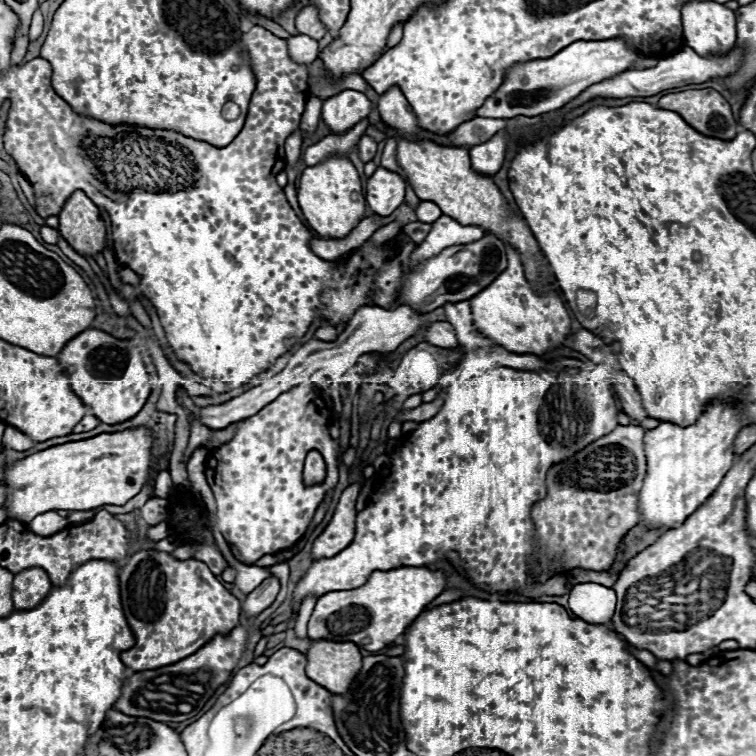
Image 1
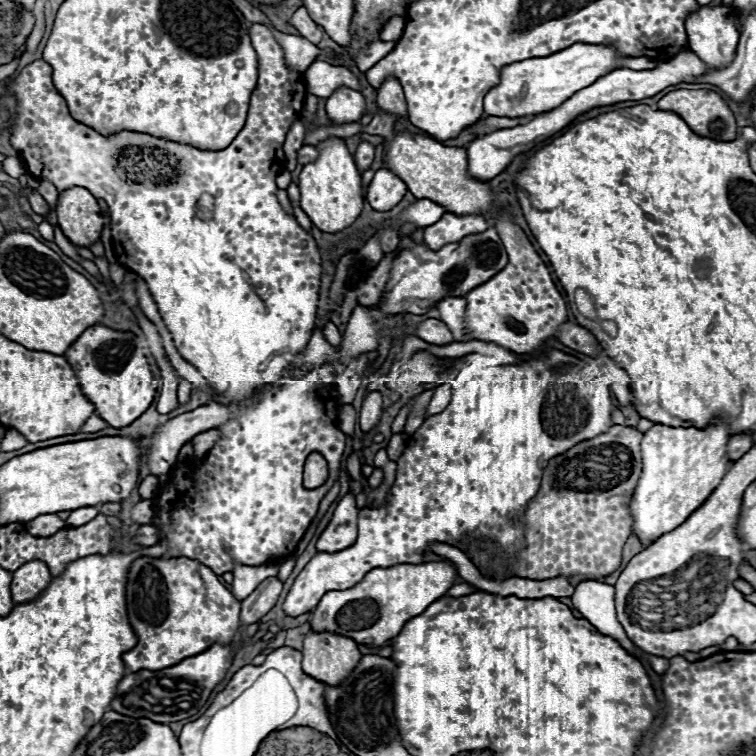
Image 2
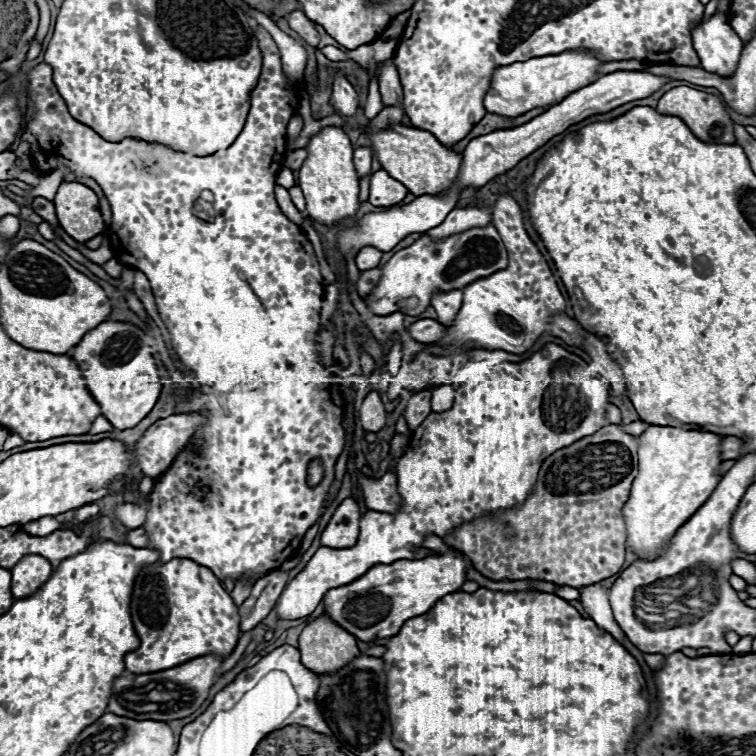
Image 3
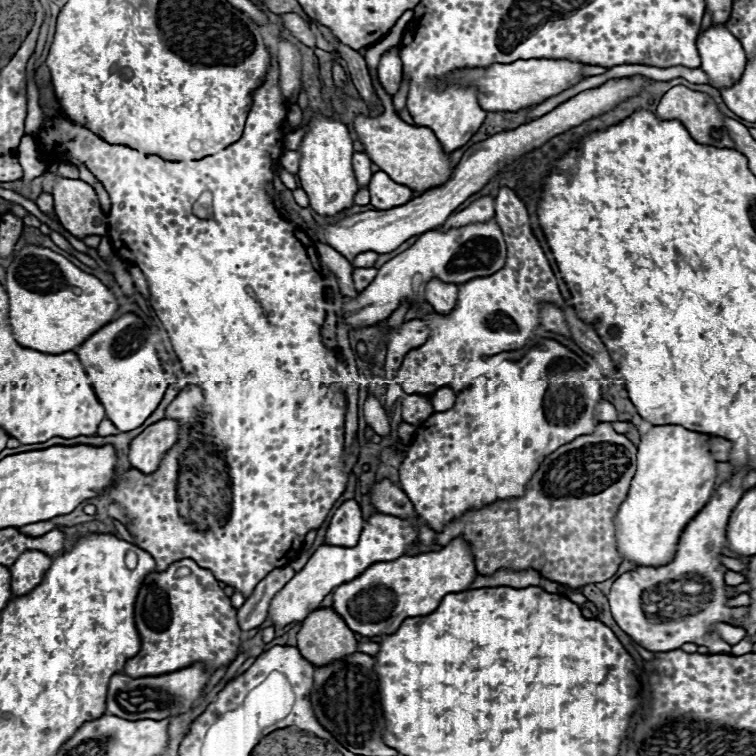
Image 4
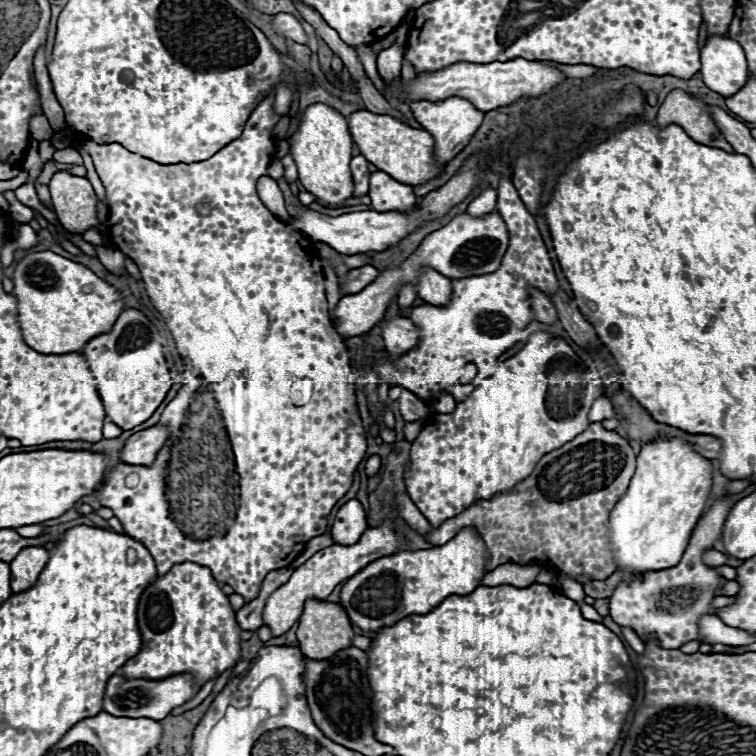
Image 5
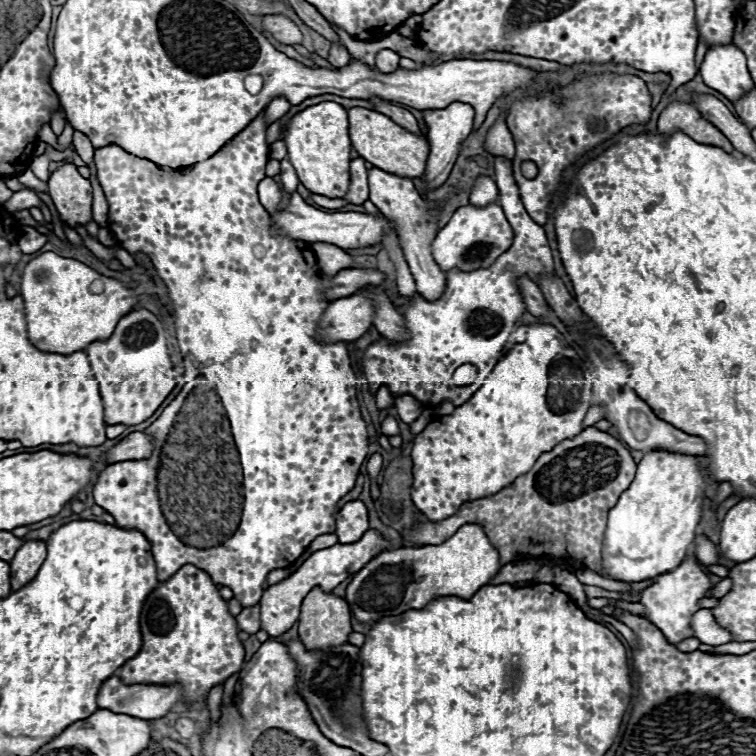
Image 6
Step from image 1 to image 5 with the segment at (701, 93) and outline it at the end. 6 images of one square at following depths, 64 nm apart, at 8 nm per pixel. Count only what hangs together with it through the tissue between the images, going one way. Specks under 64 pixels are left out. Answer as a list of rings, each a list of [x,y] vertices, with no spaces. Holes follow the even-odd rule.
[[[672,90],[666,96],[664,104],[658,110],[656,122],[660,128],[668,124],[680,124],[692,140],[712,148],[722,148],[726,152],[734,152],[718,126],[712,122],[710,114],[704,108],[704,102],[688,96],[682,90]]]

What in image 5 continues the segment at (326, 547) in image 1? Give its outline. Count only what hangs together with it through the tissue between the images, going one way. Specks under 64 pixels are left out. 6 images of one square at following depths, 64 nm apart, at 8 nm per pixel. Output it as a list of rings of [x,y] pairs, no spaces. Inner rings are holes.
[[[350,500],[338,510],[330,534],[336,544],[350,546],[360,540],[360,536],[366,528],[368,528],[368,524],[366,524],[366,512],[364,512],[362,504],[358,500]]]

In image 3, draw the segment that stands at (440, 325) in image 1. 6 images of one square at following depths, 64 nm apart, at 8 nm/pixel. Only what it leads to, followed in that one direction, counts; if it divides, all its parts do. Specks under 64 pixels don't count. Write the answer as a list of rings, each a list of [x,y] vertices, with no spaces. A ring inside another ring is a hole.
[[[424,318],[424,320],[418,320],[414,322],[410,328],[408,328],[408,334],[420,342],[420,344],[430,344],[430,342],[436,342],[442,338],[442,332],[444,328],[440,326],[438,320],[430,320],[430,318]]]

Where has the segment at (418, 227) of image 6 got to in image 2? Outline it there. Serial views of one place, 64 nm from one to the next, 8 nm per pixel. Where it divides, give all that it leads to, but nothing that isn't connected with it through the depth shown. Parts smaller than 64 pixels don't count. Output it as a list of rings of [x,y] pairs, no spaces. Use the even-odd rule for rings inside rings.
[[[380,168],[376,170],[368,186],[366,200],[374,210],[390,210],[404,198],[404,194],[406,194],[406,184],[390,170]],[[450,296],[444,298],[436,304],[438,312],[440,312],[440,320],[450,328],[450,332],[454,334],[454,340],[458,342],[466,342],[472,340],[466,336],[464,332],[464,310],[466,310],[466,298],[464,296]]]

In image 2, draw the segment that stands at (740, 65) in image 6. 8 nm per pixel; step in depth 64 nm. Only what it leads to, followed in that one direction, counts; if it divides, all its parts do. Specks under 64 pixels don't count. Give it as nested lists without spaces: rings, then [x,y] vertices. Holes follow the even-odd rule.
[[[702,6],[686,20],[690,50],[712,70],[728,66],[736,56],[740,32],[734,26],[734,10],[726,6]]]

